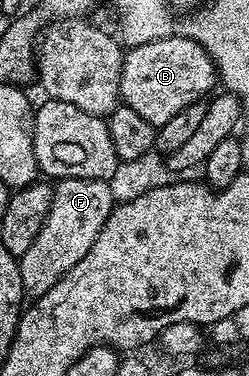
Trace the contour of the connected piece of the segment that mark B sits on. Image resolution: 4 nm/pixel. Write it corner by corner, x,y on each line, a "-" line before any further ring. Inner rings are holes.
162,38
149,44
132,46
124,53
122,105
133,108
141,120
153,127
158,128
177,116
181,108
204,101
216,89
214,86
217,86
215,62
209,52
205,52
203,45
192,38

